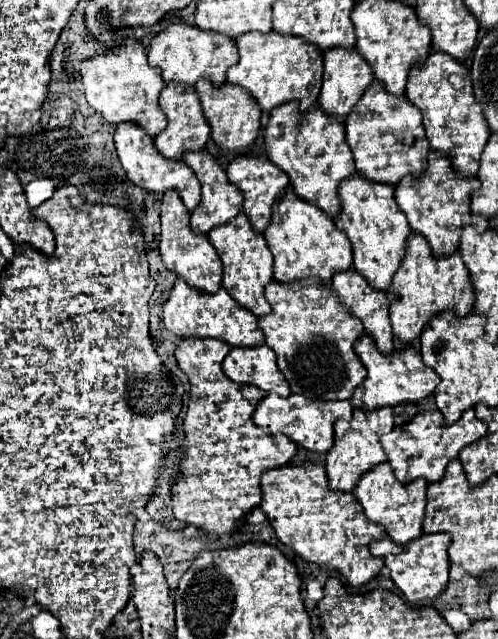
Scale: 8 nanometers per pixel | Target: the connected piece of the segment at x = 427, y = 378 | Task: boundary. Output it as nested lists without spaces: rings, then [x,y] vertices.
[[[363,334],[363,338],[355,344],[355,354],[363,362],[363,366],[367,368],[367,378],[361,382],[361,386],[355,388],[353,398],[351,398],[351,404],[355,408],[363,408],[363,410],[373,412],[383,406],[413,404],[413,402],[419,402],[419,400],[427,398],[429,394],[433,394],[433,390],[439,384],[439,376],[421,362],[419,352],[413,348],[393,352],[393,354],[381,354],[375,348],[375,342],[369,340],[367,334]]]

